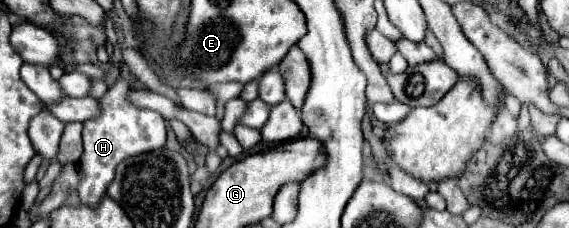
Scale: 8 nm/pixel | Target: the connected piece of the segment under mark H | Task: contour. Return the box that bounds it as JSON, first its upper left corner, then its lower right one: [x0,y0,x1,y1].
[79,78,167,208]

